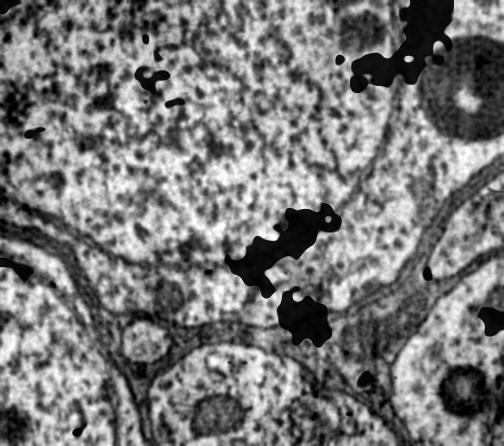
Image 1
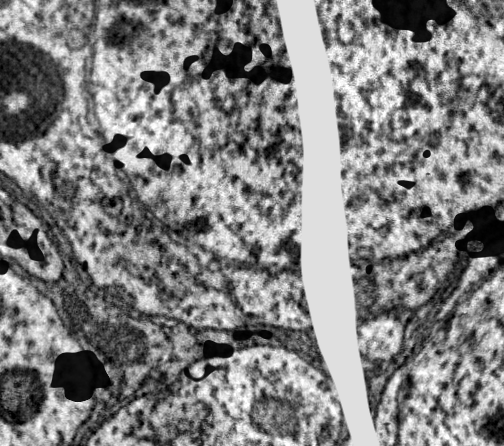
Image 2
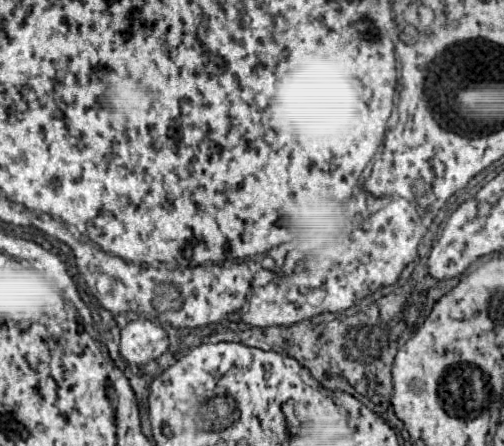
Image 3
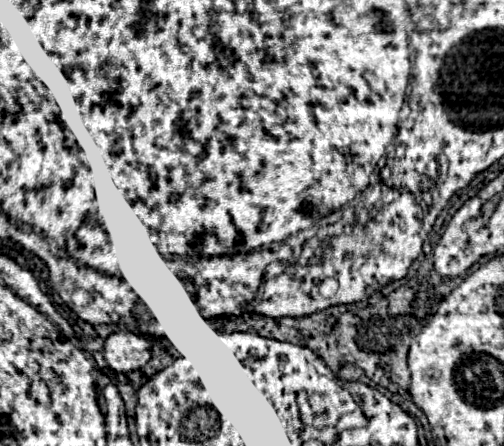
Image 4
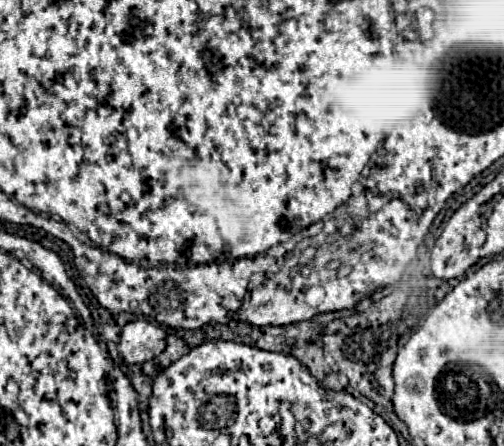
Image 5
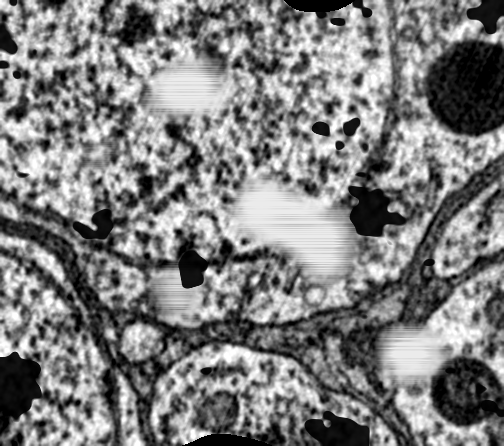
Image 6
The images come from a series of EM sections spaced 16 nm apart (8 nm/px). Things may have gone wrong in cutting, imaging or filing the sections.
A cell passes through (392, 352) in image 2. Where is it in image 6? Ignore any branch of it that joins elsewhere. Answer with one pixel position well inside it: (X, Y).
(141, 341)

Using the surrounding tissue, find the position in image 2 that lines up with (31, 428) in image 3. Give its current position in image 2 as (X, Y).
(480, 427)

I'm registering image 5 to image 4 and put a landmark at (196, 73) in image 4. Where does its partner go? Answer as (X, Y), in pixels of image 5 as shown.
(185, 80)

